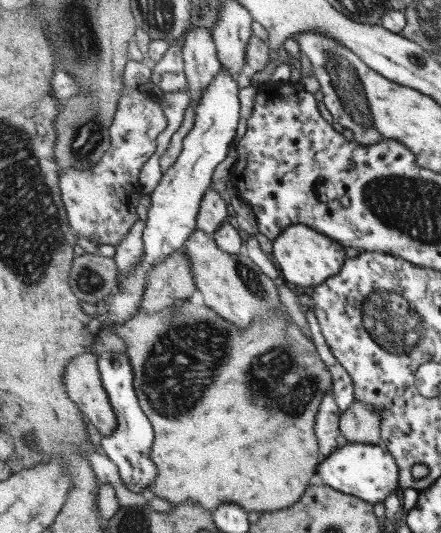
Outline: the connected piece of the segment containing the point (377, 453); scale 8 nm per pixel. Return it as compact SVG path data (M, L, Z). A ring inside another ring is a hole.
M346 443L318 465L317 474L328 486L376 504L384 502L389 494L401 495L401 468L397 459L382 444Z

